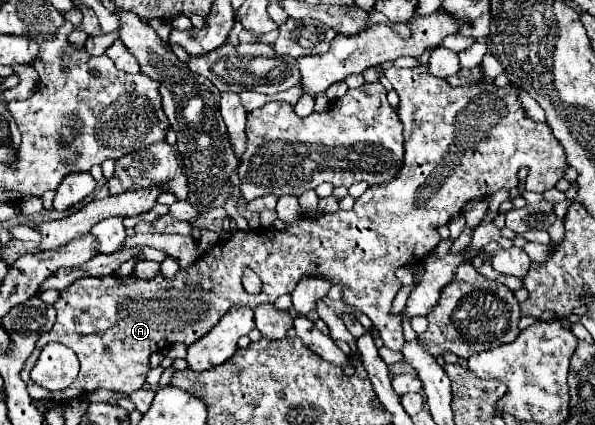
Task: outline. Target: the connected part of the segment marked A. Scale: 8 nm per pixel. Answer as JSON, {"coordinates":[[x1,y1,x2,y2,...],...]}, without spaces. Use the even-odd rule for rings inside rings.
{"coordinates":[[420,65,420,67,410,67,410,69,390,67,388,71,384,71,384,75,386,75,386,79,392,83,394,91,396,91,398,97,400,97,400,111,398,111,398,115,400,115,400,121,402,121,402,125,404,125,404,161,402,161,402,167,400,167,398,175,396,175,392,181,382,183,382,185,376,185,376,187,368,187,368,189,356,199,356,203,354,203,354,207,352,207,350,211,342,211,342,209,340,209,340,211,336,211,336,213,324,213,324,215,314,217,314,219,312,219,312,217,300,217,300,219,296,219,296,221,292,221,292,223,286,223,286,229,282,229,282,231,280,231,280,229,258,229,258,231,240,231,240,229,238,229,230,239,218,241,218,243,216,243,208,253,204,253,194,265,190,265,190,267,178,271,178,273,176,273,174,277,170,277,170,279,164,277,162,273,156,273,152,279,140,279,140,277,136,277,134,273,130,273,130,275,126,275,126,277,118,277,118,275,112,273,112,275,106,275,106,277,84,277,84,279,74,281,70,287,66,287,64,291,60,291,60,297,58,297,58,301,54,303,54,309,56,309,56,323,54,323,54,327,52,327,48,333,44,333,44,335,38,339,32,357,28,359,28,363,25,363,20,372,22,380,26,382,29,395,34,400,56,401,56,403,66,403,66,401,72,401,72,399,78,399,78,397,86,397,88,393,92,393,92,391,98,389,98,387,104,387,104,389,110,389,110,391,122,391,122,393,130,395,132,391,144,387,144,383,146,383,146,371,150,369,150,367,148,367,148,357,150,357,152,353,162,351,162,349,166,349,168,345,172,345,172,343,176,343,176,341,178,341,178,343,184,343,184,345,196,343,196,341,202,339,202,337,220,321,220,317,222,317,224,313,228,313,232,307,236,307,236,305,246,305,246,307,254,309,254,307,258,307,258,305,262,305,262,303,274,303,280,295,292,293,302,277,324,277,324,279,328,279,332,285,344,287,344,289,342,289,342,303,350,305,350,307,356,309,358,313,368,315,370,321,374,323,374,327,380,331,380,337,382,337,384,345,386,345,388,349,400,351,400,347,404,345,402,319,400,319,400,315,394,315,394,317,390,315,392,301,394,301,396,293,398,293,400,287,402,287,400,281,398,281,398,277,396,277,396,269,398,269,398,267,404,267,404,265,410,265,410,263,416,263,416,261,422,261,424,255,432,253,432,251,436,249,438,241,440,241,440,237,438,237,438,227,440,227,440,225,446,225,452,217,462,213,463,207,470,199,488,197,488,195,496,193,496,191,502,189,502,187,506,187,506,189,516,187,516,183,518,183,518,169,520,169,520,167,528,167,528,187,532,187,532,191,544,193,546,189,552,189,552,187,556,185,558,179,562,179,564,169,568,167,568,163,566,163,564,151,560,149,560,143,556,143,556,137,552,135,550,127,548,127,546,123,536,123,536,121,532,121,532,119,524,113,524,109,520,107,520,101,516,99,516,93,514,93,514,91,516,91,516,85,496,87,496,85,484,85,484,83,480,83,480,85,450,87,444,79,432,77,432,75,428,73,428,67,422,67,422,65],[244,267,250,267,250,269,258,271,258,277,260,277,262,283,264,283,260,295,248,295,248,293,242,289,242,271,244,271],[50,341,58,341,58,343,70,347,70,349,78,355,78,361,80,361,80,373,78,373,76,381,74,381,70,387,62,389,62,391,48,391,48,389,36,385,30,378,30,371,34,367,34,363,38,361,40,351,42,351,44,345,48,345]]}

